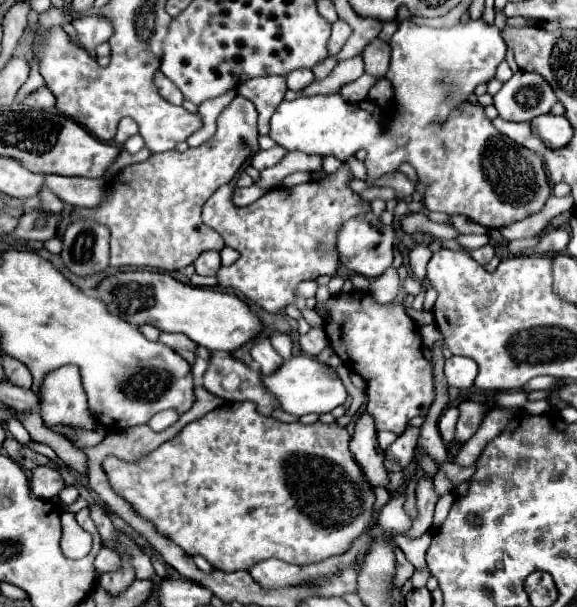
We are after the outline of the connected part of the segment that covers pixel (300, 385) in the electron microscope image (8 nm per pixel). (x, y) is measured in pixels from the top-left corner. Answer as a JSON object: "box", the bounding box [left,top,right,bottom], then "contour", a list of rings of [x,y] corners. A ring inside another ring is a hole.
{"box":[262,354,348,416],"contour":[[[306,354],[292,356],[278,370],[274,370],[268,376],[262,376],[262,384],[280,402],[282,410],[290,412],[294,416],[304,416],[310,412],[316,412],[316,414],[332,412],[336,406],[344,404],[344,400],[348,396],[336,370],[326,364],[320,364],[318,360],[314,360]]]}

